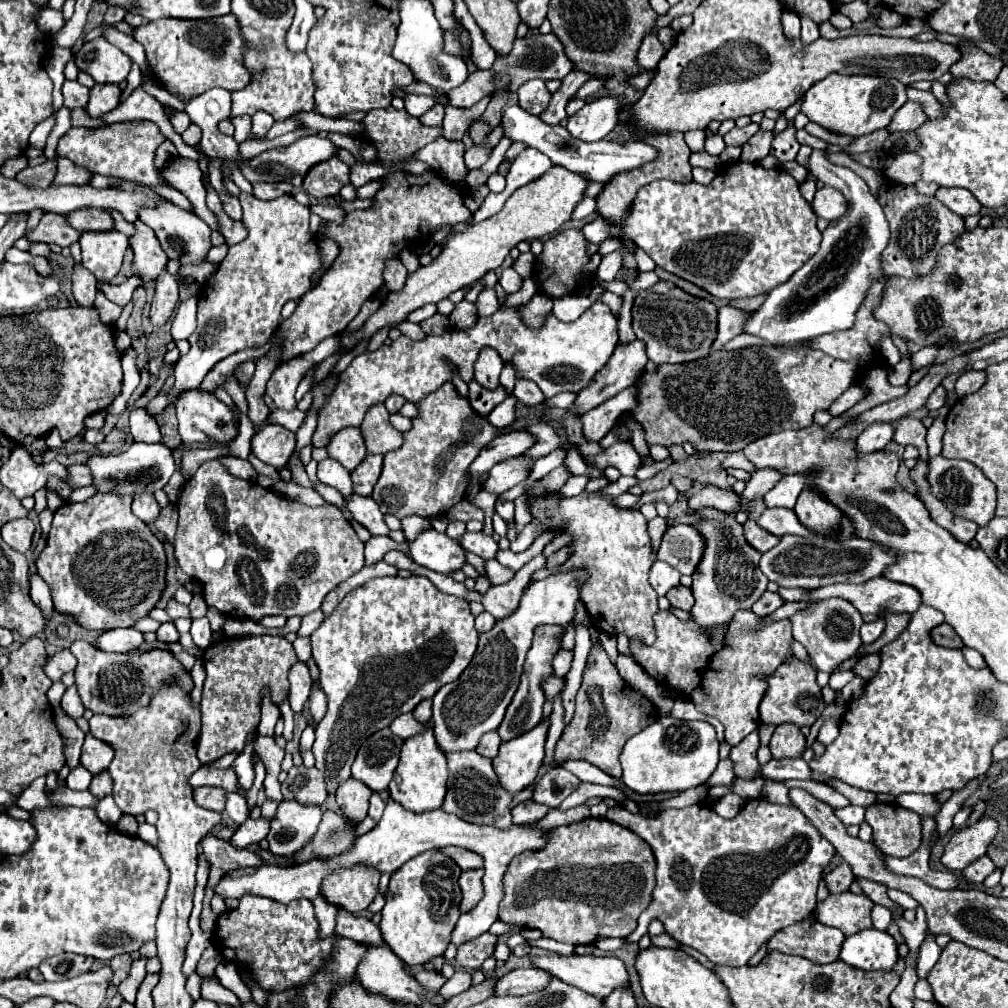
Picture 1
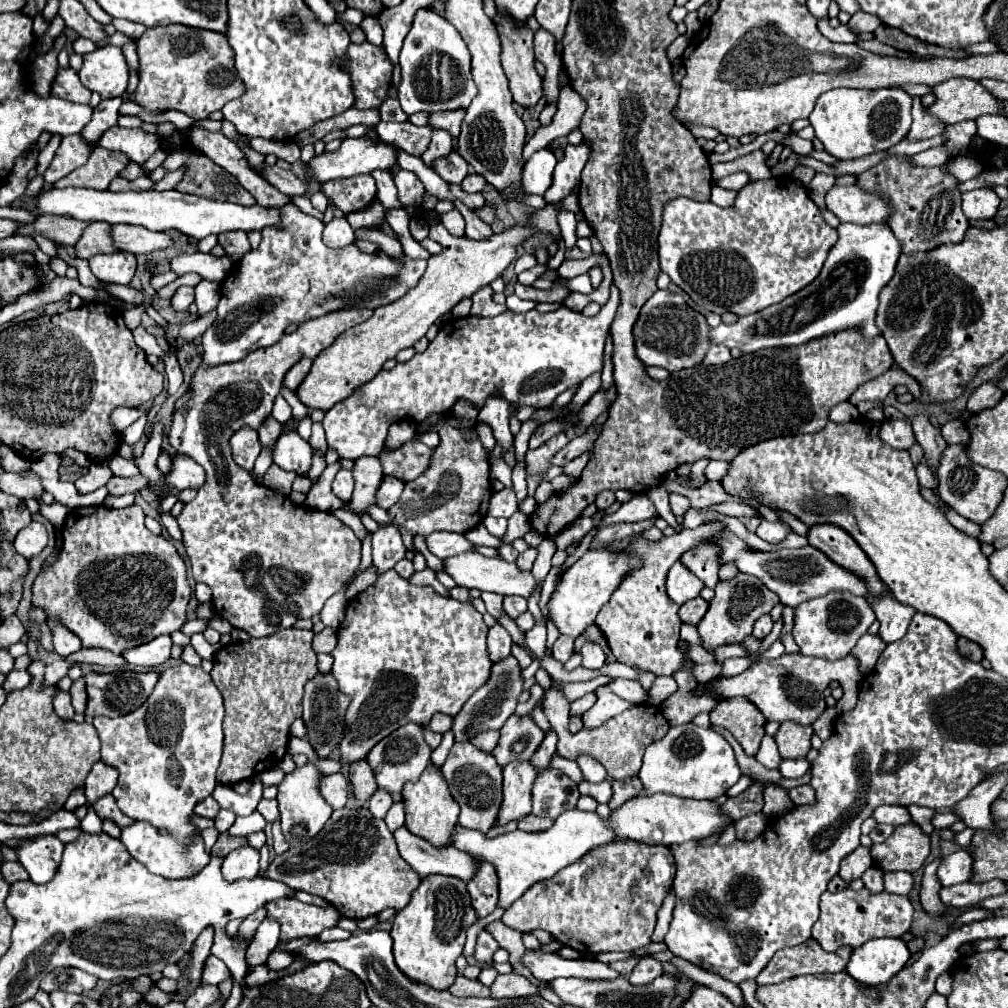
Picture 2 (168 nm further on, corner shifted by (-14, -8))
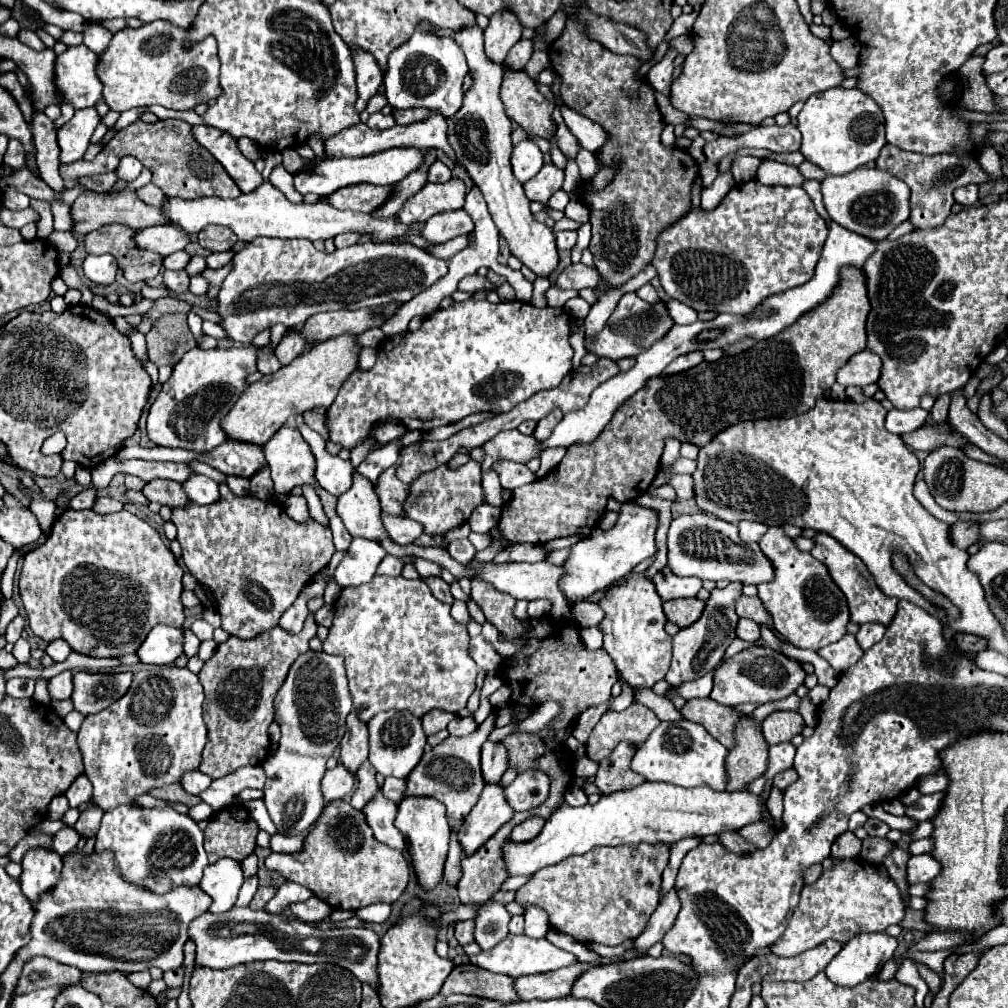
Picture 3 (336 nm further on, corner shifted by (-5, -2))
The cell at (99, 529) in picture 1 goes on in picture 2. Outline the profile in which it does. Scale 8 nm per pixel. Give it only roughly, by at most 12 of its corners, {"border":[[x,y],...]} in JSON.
{"border":[[138,504],[70,510],[32,604],[122,654],[186,622]]}

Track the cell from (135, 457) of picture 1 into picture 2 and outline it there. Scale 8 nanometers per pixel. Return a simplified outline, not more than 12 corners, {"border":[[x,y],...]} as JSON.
{"border":[[190,456],[172,458],[166,484],[176,490],[200,488],[204,468]]}

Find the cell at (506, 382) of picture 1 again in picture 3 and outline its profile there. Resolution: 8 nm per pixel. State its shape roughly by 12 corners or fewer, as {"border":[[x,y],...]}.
{"border":[[505,430],[483,444],[483,472],[497,460],[529,462],[535,438]]}

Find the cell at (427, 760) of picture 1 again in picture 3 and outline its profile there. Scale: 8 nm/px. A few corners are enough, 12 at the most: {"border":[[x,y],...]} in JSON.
{"border":[[405,798],[395,826],[409,842],[417,884],[443,878],[451,828],[445,806]]}

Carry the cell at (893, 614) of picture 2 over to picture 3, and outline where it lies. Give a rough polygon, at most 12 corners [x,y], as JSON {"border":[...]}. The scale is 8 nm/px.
{"border":[[863,624],[855,634],[865,652],[883,638],[885,626]]}

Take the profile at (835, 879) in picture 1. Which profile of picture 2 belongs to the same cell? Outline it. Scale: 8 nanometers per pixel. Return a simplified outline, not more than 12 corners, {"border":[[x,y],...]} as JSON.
{"border":[[858,846],[842,862],[840,878],[850,884],[872,866],[870,850]]}

